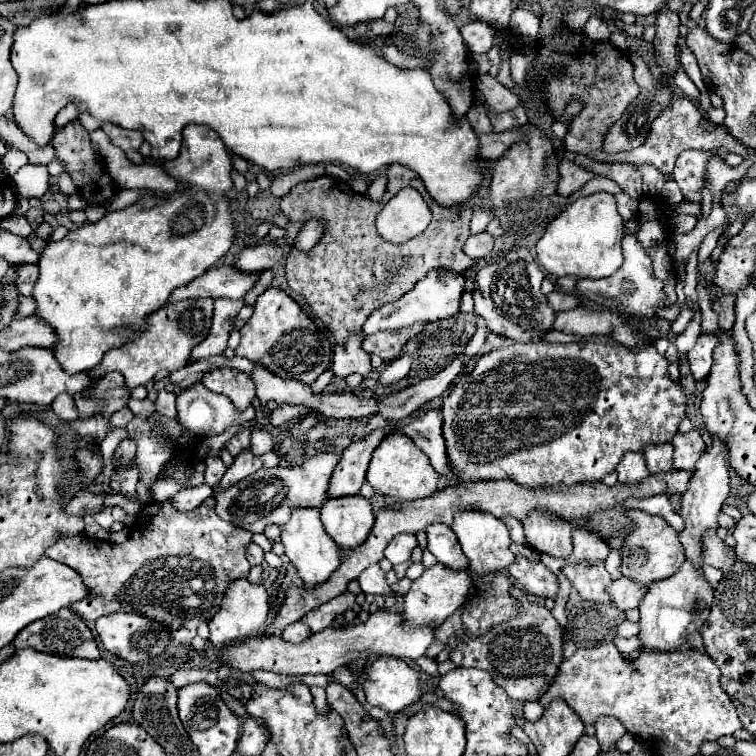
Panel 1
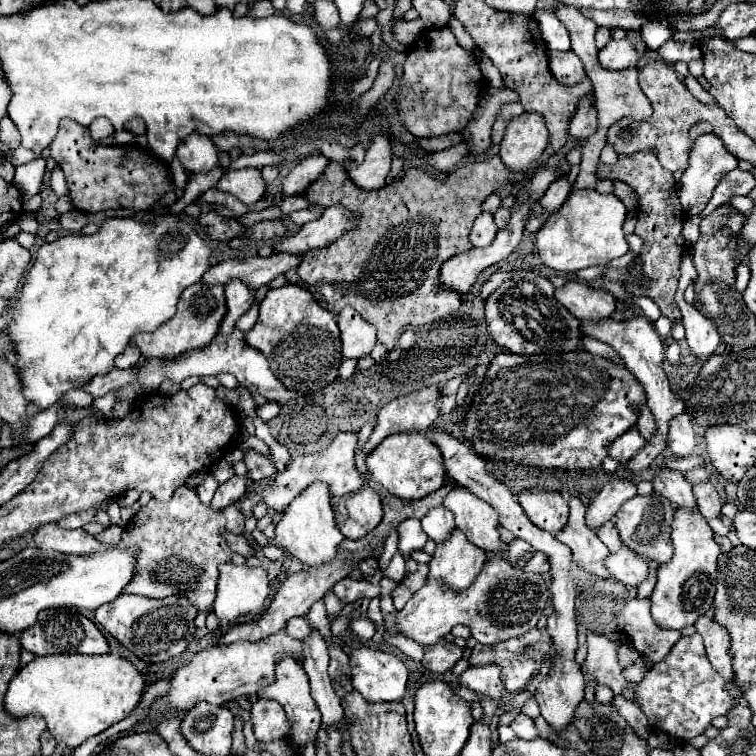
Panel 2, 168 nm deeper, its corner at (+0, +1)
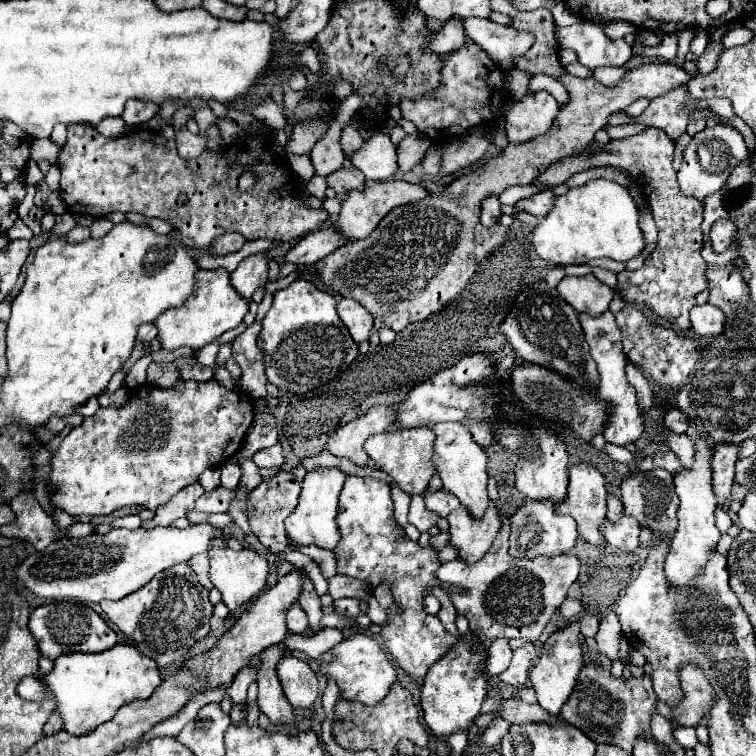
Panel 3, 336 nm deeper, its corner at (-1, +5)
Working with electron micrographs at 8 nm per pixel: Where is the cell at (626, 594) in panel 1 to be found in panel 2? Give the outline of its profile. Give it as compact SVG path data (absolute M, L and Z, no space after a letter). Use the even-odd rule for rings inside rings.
M624 545L618 553L608 555L606 569L608 569L610 577L614 581L626 585L626 589L636 589L640 583L644 583L648 579L646 559L630 553L630 549Z

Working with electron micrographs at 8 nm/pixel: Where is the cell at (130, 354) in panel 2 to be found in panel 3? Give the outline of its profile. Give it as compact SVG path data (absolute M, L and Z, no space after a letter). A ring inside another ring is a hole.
M147 323L147 325L141 325L139 327L139 335L137 335L137 341L143 341L143 343L149 343L149 341L153 341L155 337L157 337L157 329L155 329L155 325L153 323Z

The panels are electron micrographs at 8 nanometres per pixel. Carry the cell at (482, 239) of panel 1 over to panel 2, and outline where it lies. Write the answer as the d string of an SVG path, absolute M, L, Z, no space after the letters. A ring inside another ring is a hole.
M480 213L474 221L474 227L470 231L470 245L472 247L486 247L490 245L490 241L494 241L496 237L496 225L494 225L494 219L490 213Z

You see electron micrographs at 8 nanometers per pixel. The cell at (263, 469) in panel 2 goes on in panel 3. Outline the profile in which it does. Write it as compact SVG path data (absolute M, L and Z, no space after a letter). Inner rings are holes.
M281 471L273 479L261 481L261 485L257 489L253 489L251 495L249 495L249 501L253 505L253 515L249 519L251 531L253 531L253 535L257 535L257 539L265 547L269 547L275 553L287 549L287 537L285 537L285 525L283 525L283 521L295 511L299 493L301 493L301 481L297 481L297 477L293 473Z

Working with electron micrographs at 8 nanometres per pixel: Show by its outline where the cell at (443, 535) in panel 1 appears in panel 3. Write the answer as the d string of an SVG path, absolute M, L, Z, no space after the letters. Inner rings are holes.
M445 489L425 491L423 497L425 497L427 509L431 509L433 513L437 513L437 515L441 515L441 517L447 517L451 511L455 511L455 509L461 505L459 499L457 499L453 493L447 493Z

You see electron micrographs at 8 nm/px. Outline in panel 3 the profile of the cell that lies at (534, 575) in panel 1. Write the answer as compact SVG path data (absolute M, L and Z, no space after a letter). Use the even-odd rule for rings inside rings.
M525 499L523 505L511 515L511 537L509 537L509 553L513 557L537 557L537 555L557 555L569 553L577 539L577 525L573 517L559 515L551 501L531 501Z

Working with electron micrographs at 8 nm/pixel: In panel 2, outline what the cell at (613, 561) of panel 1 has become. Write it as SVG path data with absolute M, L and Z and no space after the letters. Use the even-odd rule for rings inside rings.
M612 523L604 525L602 529L598 529L598 537L600 537L600 541L608 547L610 553L616 553L616 551L622 547L622 541L620 541L620 537L618 537L618 531L616 531L616 527L614 527Z

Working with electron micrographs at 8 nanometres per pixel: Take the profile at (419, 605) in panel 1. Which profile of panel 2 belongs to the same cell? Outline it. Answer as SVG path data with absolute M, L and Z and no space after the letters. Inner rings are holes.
M454 531L452 537L444 543L440 543L432 555L432 561L428 563L428 581L442 581L450 591L458 593L472 585L472 581L478 577L482 565L486 561L486 553L466 541L462 531Z

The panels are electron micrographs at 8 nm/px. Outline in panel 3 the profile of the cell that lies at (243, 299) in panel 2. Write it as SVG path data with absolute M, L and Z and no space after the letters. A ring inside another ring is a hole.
M267 251L255 253L245 257L239 267L231 273L231 283L233 287L247 299L251 299L253 291L267 281L267 271L269 271L269 259Z

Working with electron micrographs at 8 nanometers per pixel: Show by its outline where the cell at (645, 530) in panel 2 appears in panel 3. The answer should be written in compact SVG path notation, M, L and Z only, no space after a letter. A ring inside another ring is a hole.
M653 469L653 471L637 471L633 475L627 475L621 481L621 501L625 505L625 513L639 519L641 525L647 525L653 529L657 537L673 537L677 527L677 507L679 497L675 493L673 475L667 473L667 469Z

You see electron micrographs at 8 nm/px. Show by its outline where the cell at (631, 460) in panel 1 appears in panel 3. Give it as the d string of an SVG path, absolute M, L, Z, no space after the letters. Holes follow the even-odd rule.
M605 311L599 317L591 317L591 315L579 315L579 323L581 329L585 333L585 341L591 347L591 357L597 363L599 375L601 375L601 383L599 383L599 397L601 401L611 403L611 421L607 421L607 425L603 425L603 437L605 441L613 443L613 445L627 445L627 443L635 443L641 433L643 433L643 415L637 407L637 399L635 399L635 389L629 385L627 377L625 377L625 365L627 365L627 357L621 349L621 331L615 323L615 317L611 311Z

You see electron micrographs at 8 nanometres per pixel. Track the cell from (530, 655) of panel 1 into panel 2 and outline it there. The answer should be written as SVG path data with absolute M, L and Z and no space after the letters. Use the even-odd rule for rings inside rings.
M534 627L530 629L530 633L524 633L522 637L514 637L514 639L506 639L502 643L496 645L478 645L472 649L470 655L470 665L498 665L502 669L502 681L508 693L518 693L526 687L526 683L530 681L530 677L534 673L540 671L540 667L544 665L544 657L550 655L554 651L554 643L548 637L546 629Z

